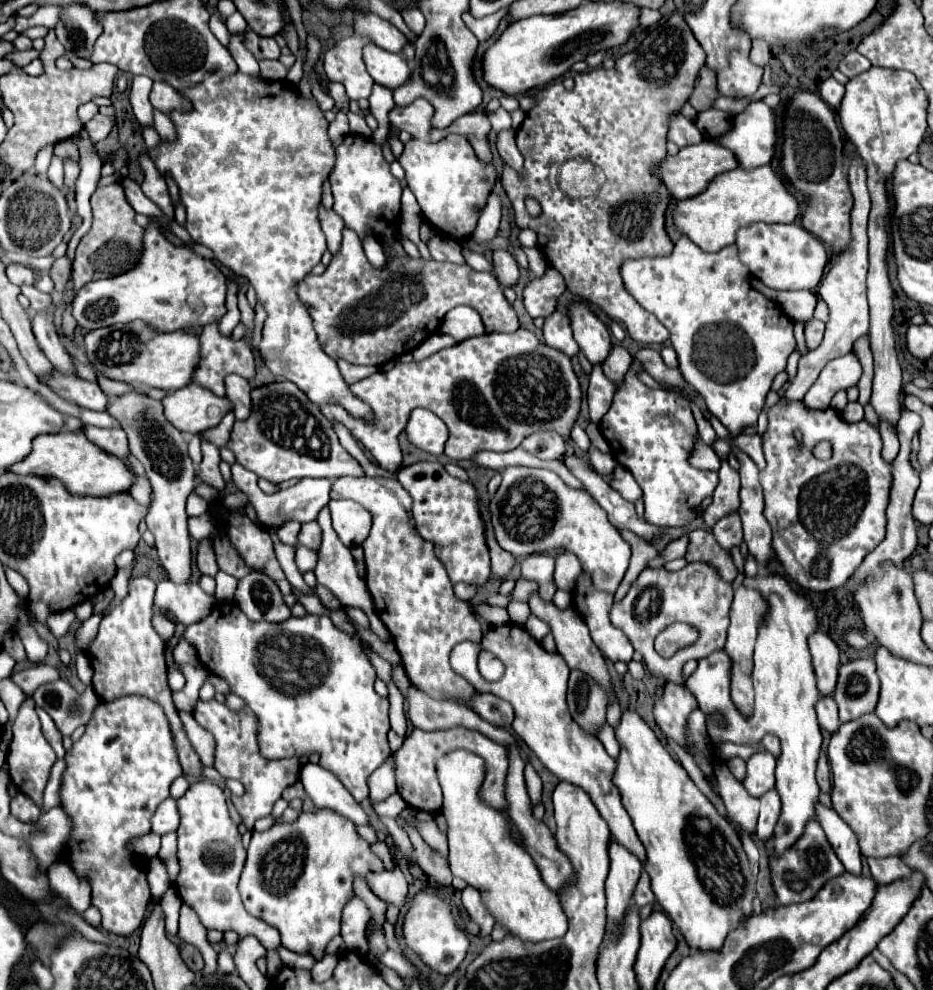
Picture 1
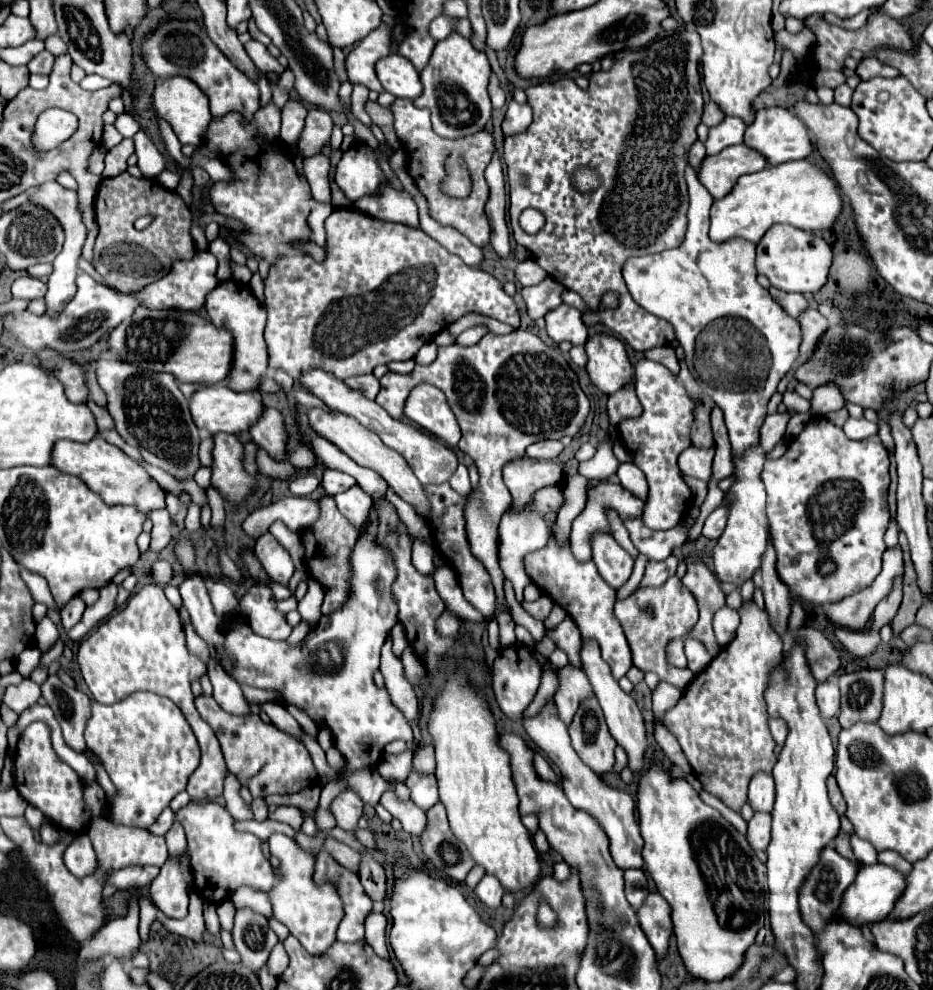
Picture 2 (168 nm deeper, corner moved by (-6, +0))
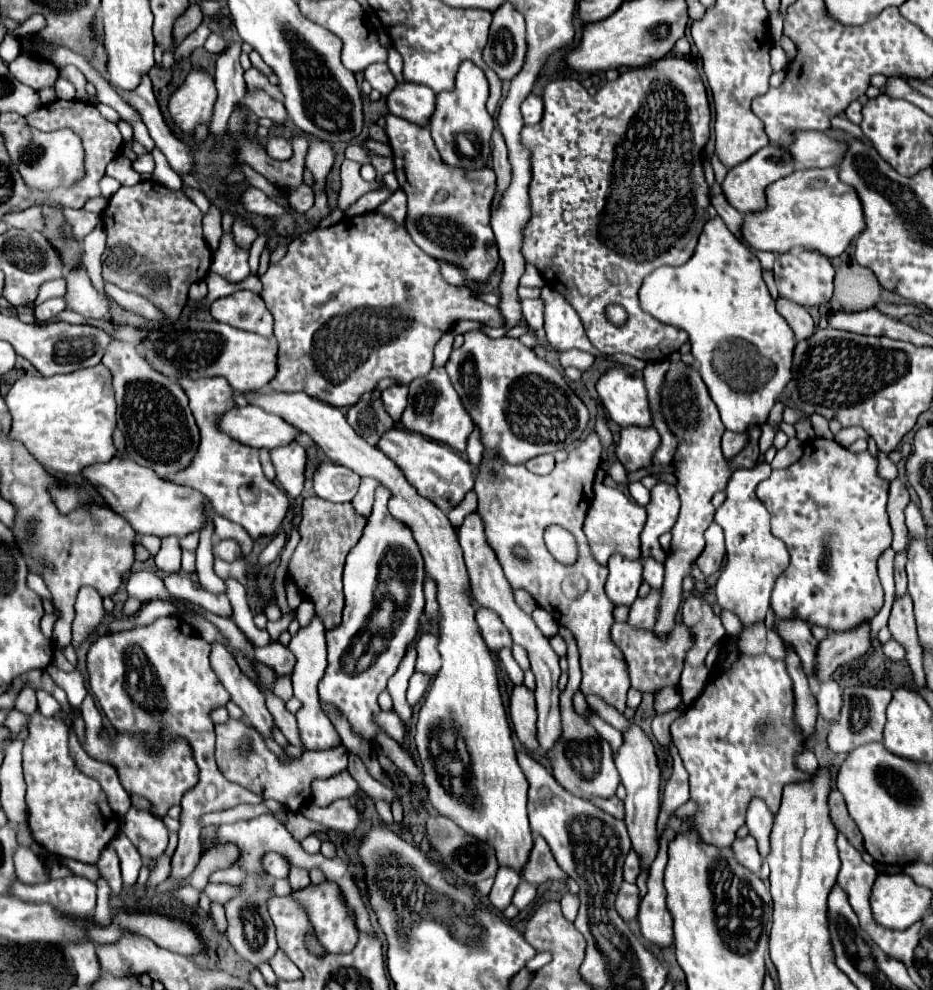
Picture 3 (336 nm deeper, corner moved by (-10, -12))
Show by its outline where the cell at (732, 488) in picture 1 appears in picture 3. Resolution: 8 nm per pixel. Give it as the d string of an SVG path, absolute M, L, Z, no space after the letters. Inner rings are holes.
M712 523L706 529L706 549L696 559L696 565L698 565L698 569L706 577L710 577L710 575L714 575L714 573L720 571L724 555L726 555L726 551L724 551L724 535L722 535L722 529L716 523Z

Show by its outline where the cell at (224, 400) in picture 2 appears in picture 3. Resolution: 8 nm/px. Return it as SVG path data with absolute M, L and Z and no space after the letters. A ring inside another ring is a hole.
M254 405L228 411L220 421L220 429L232 439L258 449L276 449L296 441L300 435L300 429L286 423L282 417L260 411L260 407Z

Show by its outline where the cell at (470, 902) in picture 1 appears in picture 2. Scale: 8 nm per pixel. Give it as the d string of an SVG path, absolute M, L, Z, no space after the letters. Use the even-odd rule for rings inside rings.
M484 875L482 881L474 887L474 893L488 909L498 909L500 901L502 901L502 895L504 895L502 885L492 875Z

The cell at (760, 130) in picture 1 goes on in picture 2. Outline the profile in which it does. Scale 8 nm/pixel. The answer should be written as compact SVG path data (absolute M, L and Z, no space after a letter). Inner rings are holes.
M764 107L762 111L756 111L756 119L748 125L744 133L744 145L748 145L754 151L760 151L760 155L766 159L768 165L786 163L792 159L804 159L812 151L808 127L792 111L784 107Z

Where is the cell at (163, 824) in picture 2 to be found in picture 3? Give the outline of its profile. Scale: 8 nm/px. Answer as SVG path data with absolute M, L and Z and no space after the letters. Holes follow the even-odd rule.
M130 807L130 811L122 817L122 833L132 841L144 859L160 857L168 845L166 825L134 807Z

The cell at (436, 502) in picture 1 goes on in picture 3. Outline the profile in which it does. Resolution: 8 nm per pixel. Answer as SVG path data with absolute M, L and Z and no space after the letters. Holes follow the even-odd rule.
M478 607L478 625L490 651L498 653L504 647L512 647L510 633L506 631L506 627L502 627L502 621L498 619L498 615L494 615L494 611L484 611L484 607Z

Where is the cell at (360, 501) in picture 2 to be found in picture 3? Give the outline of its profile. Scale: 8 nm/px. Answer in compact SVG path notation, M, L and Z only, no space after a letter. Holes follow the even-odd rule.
M364 477L362 479L362 483L360 483L360 489L358 489L358 493L356 493L356 497L354 497L354 509L360 513L360 515L370 515L370 511L372 511L372 503L374 503L374 491L376 491L376 487L380 485L380 481L376 481L376 479L372 479L372 477Z

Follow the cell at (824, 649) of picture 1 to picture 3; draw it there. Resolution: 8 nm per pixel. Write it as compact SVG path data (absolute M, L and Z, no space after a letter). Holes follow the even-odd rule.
M780 619L776 621L776 633L798 653L806 675L810 675L810 671L814 671L814 651L818 649L818 641L812 637L810 625L800 619Z

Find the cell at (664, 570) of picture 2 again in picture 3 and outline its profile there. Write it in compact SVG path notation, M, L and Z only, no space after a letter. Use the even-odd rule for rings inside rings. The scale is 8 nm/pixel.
M650 591L650 595L646 599L634 601L626 623L632 627L638 627L638 629L650 629L654 625L656 613L658 613L658 591Z

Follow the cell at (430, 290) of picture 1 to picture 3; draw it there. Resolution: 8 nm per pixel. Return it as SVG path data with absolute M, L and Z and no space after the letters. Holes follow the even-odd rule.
M378 211L344 217L332 227L316 227L296 235L288 253L278 263L270 263L260 281L264 287L262 299L276 319L280 345L278 375L270 387L276 391L306 391L334 407L354 405L384 377L408 385L412 379L426 375L432 369L434 345L460 319L482 321L490 327L502 325L498 307L474 299L464 285L448 285L440 275L438 261L416 247L402 225Z

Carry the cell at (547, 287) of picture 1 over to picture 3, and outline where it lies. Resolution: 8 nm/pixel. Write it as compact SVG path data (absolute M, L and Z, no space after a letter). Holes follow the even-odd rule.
M524 299L522 301L522 311L524 311L526 323L534 331L540 331L544 327L544 315L542 315L542 301L540 299Z

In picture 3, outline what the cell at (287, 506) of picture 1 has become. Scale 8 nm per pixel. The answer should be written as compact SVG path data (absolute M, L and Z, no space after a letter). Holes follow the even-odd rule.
M228 539L228 541L218 541L216 545L214 545L214 557L218 557L218 559L222 559L222 561L234 561L234 559L238 559L242 553L240 553L240 545L236 543L236 541L232 541L232 539Z

